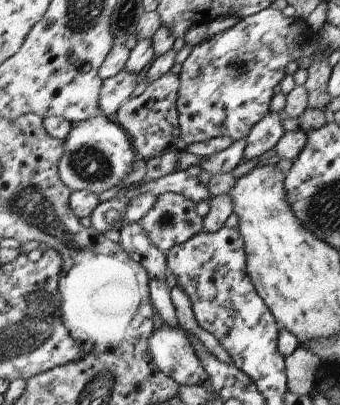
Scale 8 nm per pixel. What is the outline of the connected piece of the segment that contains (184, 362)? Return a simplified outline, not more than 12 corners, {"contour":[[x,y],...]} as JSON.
{"contour":[[182,328],[149,338],[157,367],[180,387],[209,386]]}

